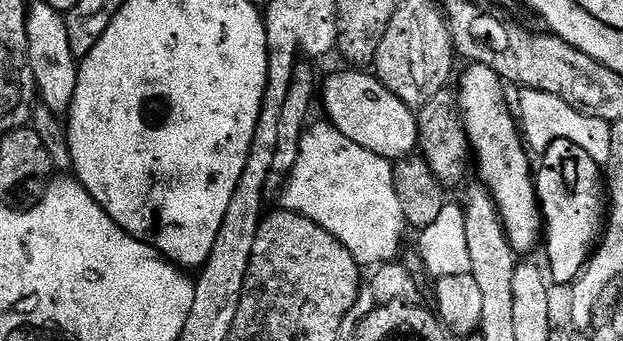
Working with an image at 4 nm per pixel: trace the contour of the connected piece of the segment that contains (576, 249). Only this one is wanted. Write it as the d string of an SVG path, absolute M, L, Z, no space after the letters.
M557 139L551 143L542 153L541 160L543 162L540 170L538 167L534 181L535 194L539 197L539 207L545 225L545 244L547 240L547 252L551 255L549 276L554 283L556 280L559 284L571 286L587 267L587 261L591 259L593 249L605 228L605 176L600 165L593 162L593 158L589 157L581 146L574 145L568 139Z

